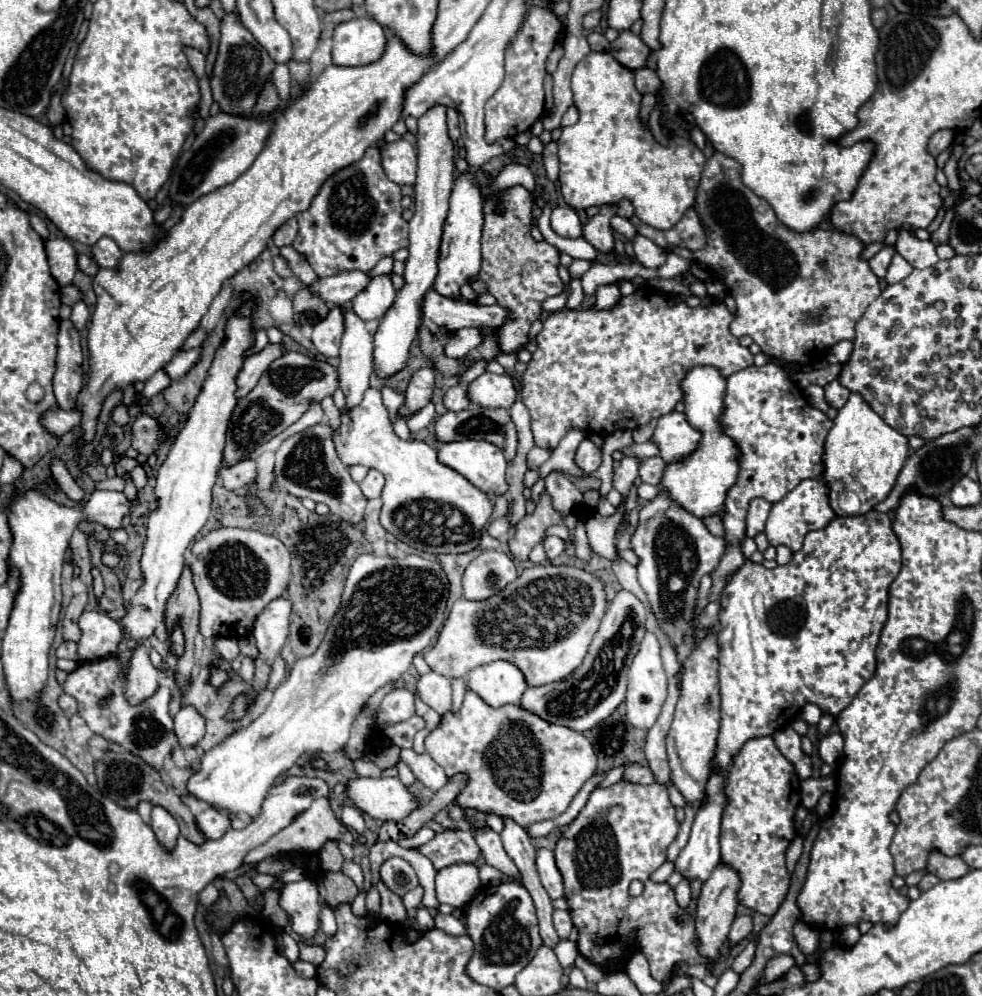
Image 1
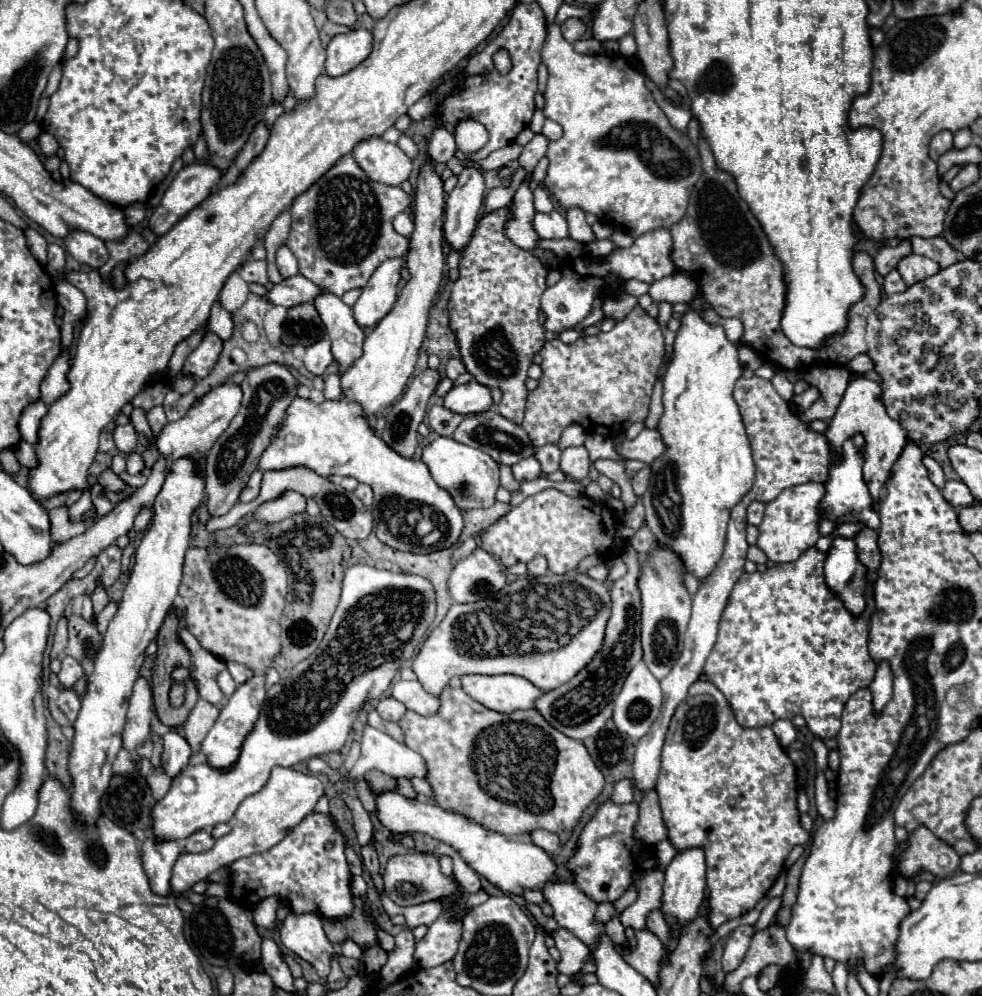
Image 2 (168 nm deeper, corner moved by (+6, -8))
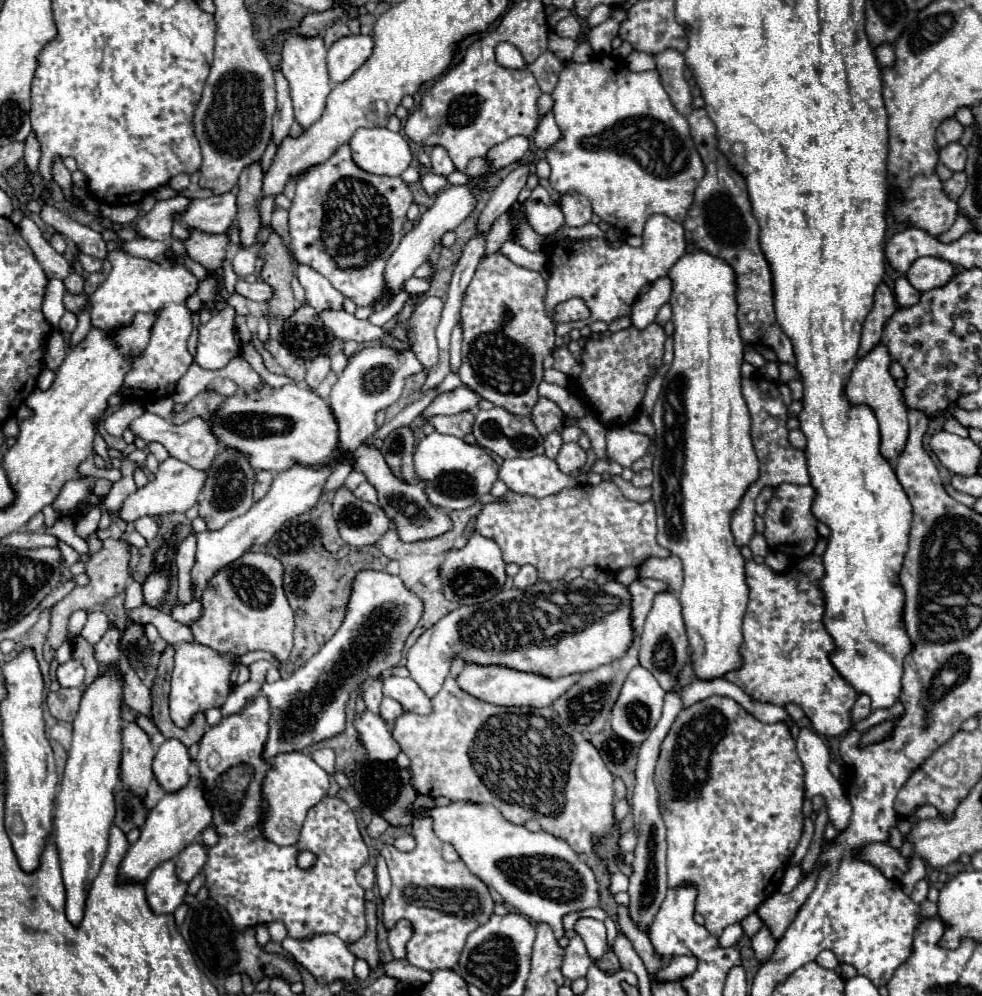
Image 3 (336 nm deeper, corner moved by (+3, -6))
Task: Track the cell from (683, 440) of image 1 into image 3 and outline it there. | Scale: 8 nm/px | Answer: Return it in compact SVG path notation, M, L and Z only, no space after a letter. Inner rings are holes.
M615 426L607 430L607 456L611 462L631 466L643 458L651 448L651 438L629 430L629 426Z

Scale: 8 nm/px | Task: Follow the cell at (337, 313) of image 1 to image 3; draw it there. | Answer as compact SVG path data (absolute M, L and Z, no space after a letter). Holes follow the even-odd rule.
M315 356L315 360L309 362L307 378L305 378L305 382L309 384L309 388L315 390L319 386L319 382L329 374L329 364L331 364L329 356Z

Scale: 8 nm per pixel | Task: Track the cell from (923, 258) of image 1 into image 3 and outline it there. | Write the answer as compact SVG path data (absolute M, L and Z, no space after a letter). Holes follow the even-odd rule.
M923 256L911 264L907 272L907 280L919 292L937 288L947 284L947 280L955 274L955 268L947 260L939 260L935 256Z

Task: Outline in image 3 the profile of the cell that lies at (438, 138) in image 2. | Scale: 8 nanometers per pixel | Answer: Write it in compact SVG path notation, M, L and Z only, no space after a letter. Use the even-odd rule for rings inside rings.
M443 146L431 148L431 168L435 174L443 174L443 176L449 176L451 172L455 172L455 166Z

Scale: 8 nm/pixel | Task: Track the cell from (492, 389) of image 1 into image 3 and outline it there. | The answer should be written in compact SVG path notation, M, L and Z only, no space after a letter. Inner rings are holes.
M461 386L451 392L441 392L423 412L425 418L431 418L435 414L459 414L465 410L477 408L481 402L481 396L477 392L471 392L471 388Z

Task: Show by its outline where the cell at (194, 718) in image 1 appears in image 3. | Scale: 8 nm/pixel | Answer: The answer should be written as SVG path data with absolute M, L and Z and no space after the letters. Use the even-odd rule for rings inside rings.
M167 738L153 760L153 774L165 792L175 792L183 788L189 780L189 752L187 746L175 738Z

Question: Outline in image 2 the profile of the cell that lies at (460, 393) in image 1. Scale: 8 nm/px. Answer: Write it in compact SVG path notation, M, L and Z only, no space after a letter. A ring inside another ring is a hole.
M436 404L428 410L428 424L440 436L452 436L452 432L458 428L460 422L462 422L462 416L446 410L444 406Z

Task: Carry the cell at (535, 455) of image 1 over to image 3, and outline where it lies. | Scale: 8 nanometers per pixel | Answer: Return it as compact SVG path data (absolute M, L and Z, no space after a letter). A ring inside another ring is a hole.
M547 456L505 460L499 468L499 478L509 486L509 490L517 494L531 494L537 498L579 484L579 476L563 474L555 460Z

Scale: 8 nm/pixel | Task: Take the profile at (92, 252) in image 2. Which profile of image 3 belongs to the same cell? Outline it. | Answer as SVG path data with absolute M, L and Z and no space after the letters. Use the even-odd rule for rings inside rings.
M45 206L41 210L41 218L43 222L47 222L49 226L53 226L59 234L67 236L83 254L89 254L93 258L105 260L107 258L107 244L103 240L103 236L75 220L71 220L67 214L59 212L53 206Z

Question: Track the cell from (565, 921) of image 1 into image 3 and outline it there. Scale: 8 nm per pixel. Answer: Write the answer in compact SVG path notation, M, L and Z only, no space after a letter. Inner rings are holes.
M573 936L569 940L569 946L565 948L565 956L563 956L563 966L561 966L561 972L565 978L569 980L575 980L575 978L581 978L587 974L591 966L591 958L585 950L585 944L579 936Z

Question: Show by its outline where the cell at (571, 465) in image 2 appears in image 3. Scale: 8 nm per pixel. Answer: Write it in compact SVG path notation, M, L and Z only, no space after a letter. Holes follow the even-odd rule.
M571 442L571 444L563 444L555 462L559 464L559 468L565 472L565 474L571 474L575 470L581 470L587 462L587 454L583 448L579 448L579 444Z

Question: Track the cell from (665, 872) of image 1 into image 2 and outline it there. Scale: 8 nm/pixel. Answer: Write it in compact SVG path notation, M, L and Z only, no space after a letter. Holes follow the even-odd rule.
M610 902L599 904L595 918L597 922L606 923L614 916L614 906Z

